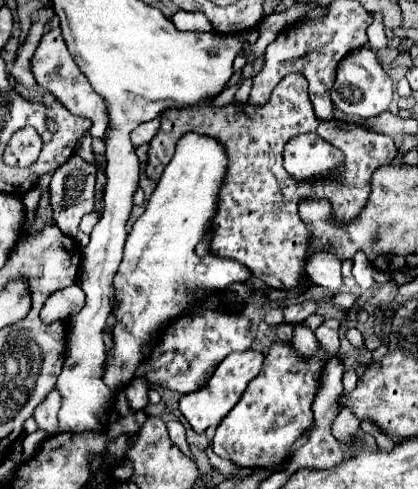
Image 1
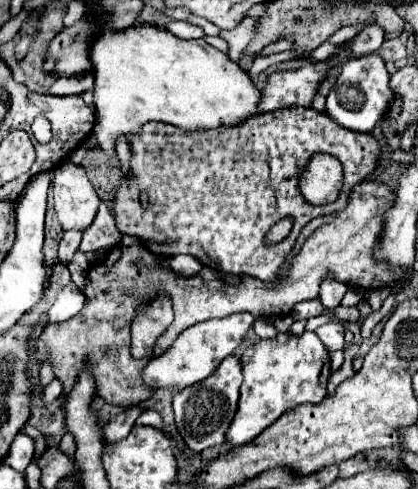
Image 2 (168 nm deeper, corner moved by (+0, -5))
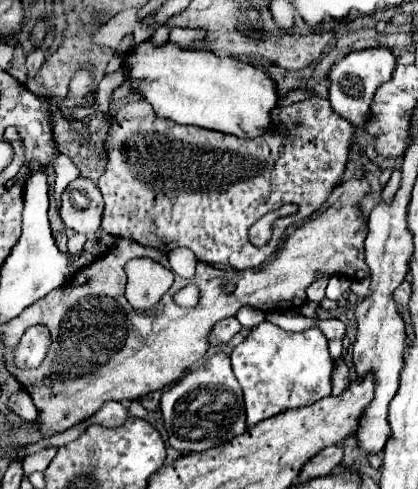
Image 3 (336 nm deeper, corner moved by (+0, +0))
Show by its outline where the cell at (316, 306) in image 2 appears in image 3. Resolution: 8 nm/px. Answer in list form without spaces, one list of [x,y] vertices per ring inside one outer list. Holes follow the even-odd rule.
[[[319,274],[319,276],[311,282],[311,288],[307,288],[307,300],[319,304],[319,302],[325,298],[325,286],[327,286],[327,280],[329,280],[329,276]]]

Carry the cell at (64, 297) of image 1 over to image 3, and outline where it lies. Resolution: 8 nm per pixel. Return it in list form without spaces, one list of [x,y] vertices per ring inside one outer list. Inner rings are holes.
[[[25,390],[11,394],[7,400],[7,406],[9,406],[9,410],[13,410],[17,416],[21,416],[27,422],[33,422],[37,418],[37,410],[33,406],[33,400]]]

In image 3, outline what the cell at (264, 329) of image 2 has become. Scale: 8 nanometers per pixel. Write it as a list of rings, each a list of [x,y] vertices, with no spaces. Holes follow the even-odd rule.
[[[243,306],[243,308],[237,312],[237,318],[241,320],[241,324],[243,324],[245,328],[255,328],[257,324],[261,324],[261,322],[265,320],[265,314],[259,312],[259,310],[255,310],[255,308],[251,308],[251,306]]]

